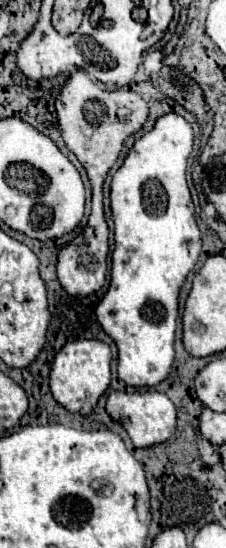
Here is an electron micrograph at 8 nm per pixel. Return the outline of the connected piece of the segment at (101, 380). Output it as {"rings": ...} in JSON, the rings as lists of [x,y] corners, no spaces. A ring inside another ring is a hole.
{"rings":[[[75,340],[65,344],[51,366],[51,394],[69,412],[95,408],[111,384],[111,348],[101,340]]]}

